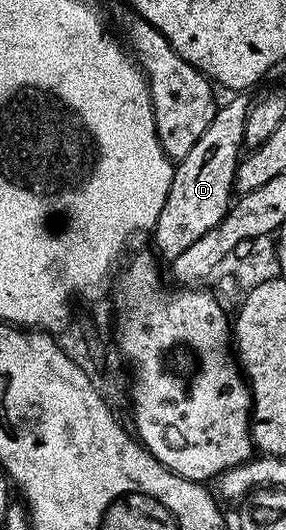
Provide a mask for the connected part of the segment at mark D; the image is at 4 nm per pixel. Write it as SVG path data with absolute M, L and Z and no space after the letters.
M238 94L235 96L238 97L228 101L225 105L223 103L217 109L210 126L207 127L205 134L202 134L197 145L186 154L186 158L177 161L173 169L170 194L167 195L162 213L159 214L156 226L152 230L154 244L159 254L165 258L165 261L171 262L179 254L182 254L183 250L186 250L191 243L202 238L202 235L206 234L207 230L212 230L231 208L237 166L242 158L242 151L245 145L246 118L250 109L250 100L244 97L247 95Z

